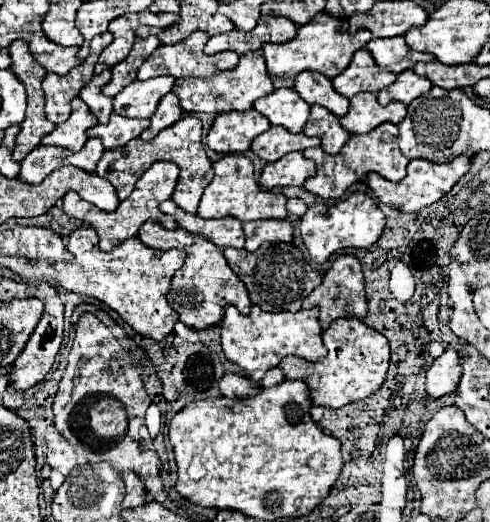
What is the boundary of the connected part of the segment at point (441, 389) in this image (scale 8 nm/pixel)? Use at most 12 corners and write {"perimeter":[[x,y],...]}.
{"perimeter":[[447,349],[427,371],[433,399],[453,393],[463,373],[459,353]]}

